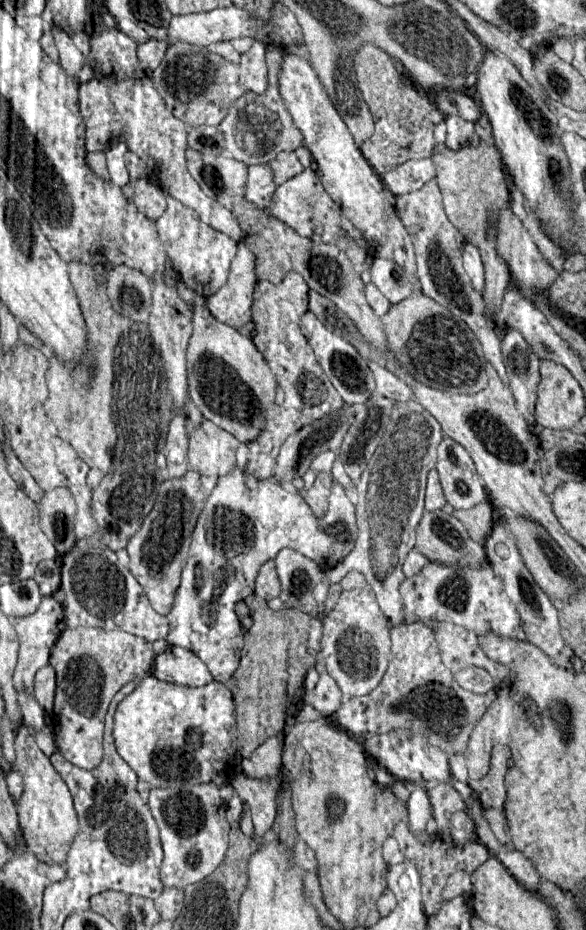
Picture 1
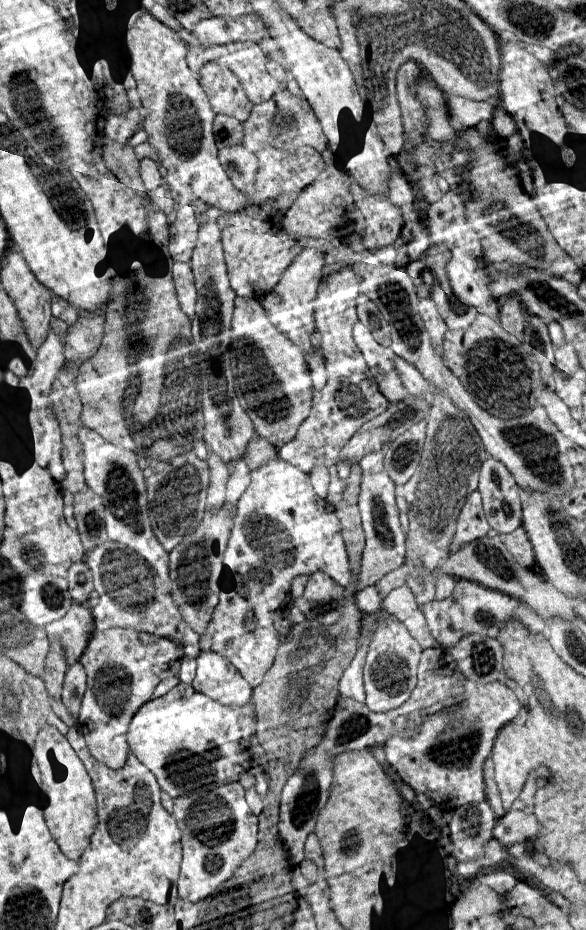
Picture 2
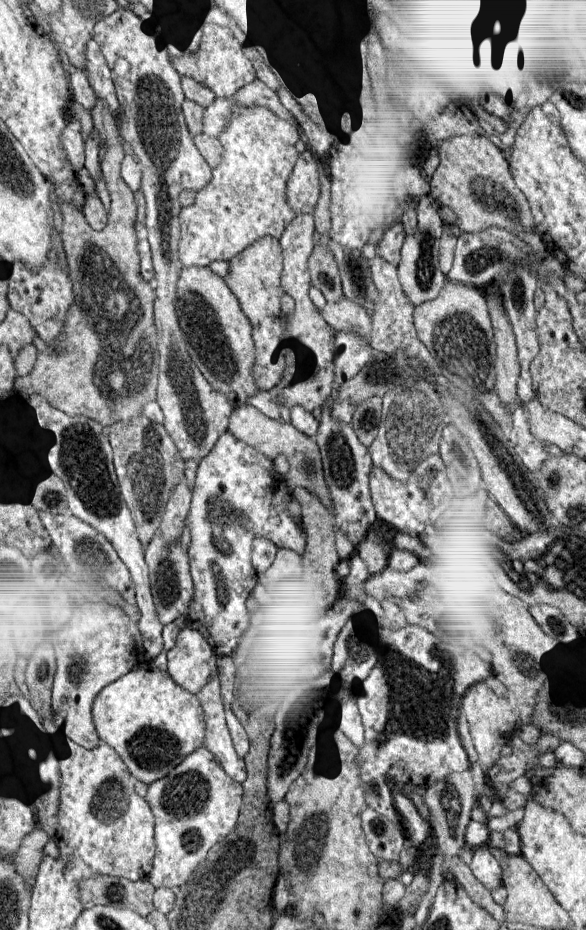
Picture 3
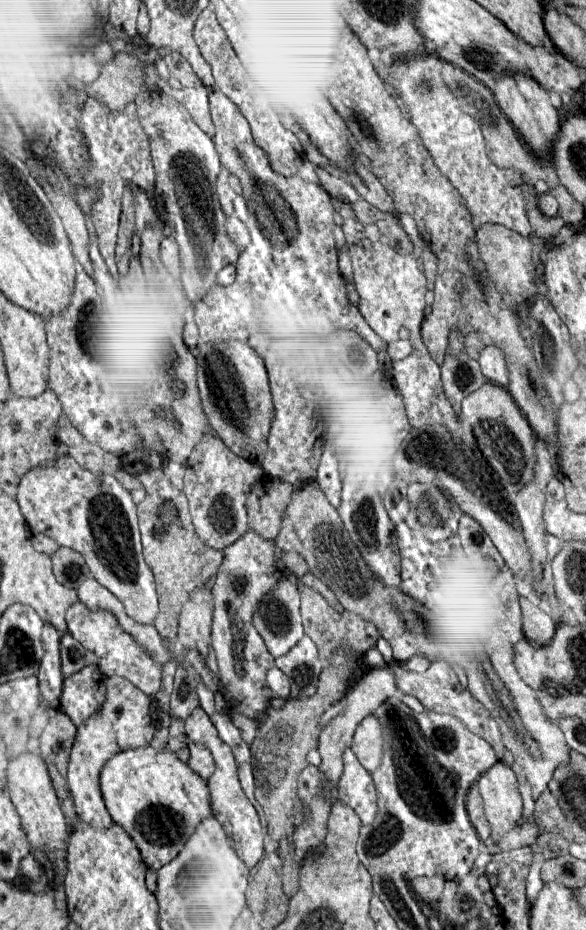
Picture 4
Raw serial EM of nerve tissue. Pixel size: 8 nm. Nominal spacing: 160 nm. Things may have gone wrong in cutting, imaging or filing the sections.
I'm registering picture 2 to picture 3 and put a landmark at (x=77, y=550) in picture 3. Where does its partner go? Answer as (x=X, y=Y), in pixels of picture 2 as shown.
(x=107, y=569)

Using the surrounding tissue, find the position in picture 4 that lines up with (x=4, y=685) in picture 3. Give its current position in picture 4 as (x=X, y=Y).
(x=24, y=757)

